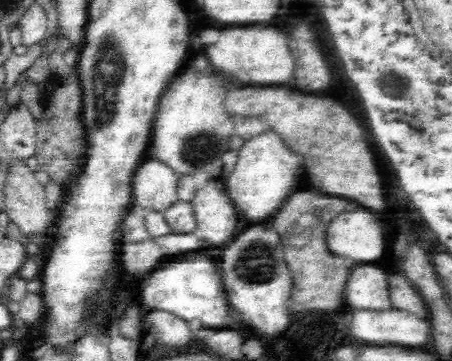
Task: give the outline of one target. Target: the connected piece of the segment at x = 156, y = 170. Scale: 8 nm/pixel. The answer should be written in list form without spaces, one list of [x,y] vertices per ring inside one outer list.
[[[147,160],[135,170],[131,188],[133,200],[143,210],[163,213],[178,199],[176,184],[178,176],[166,164]]]

